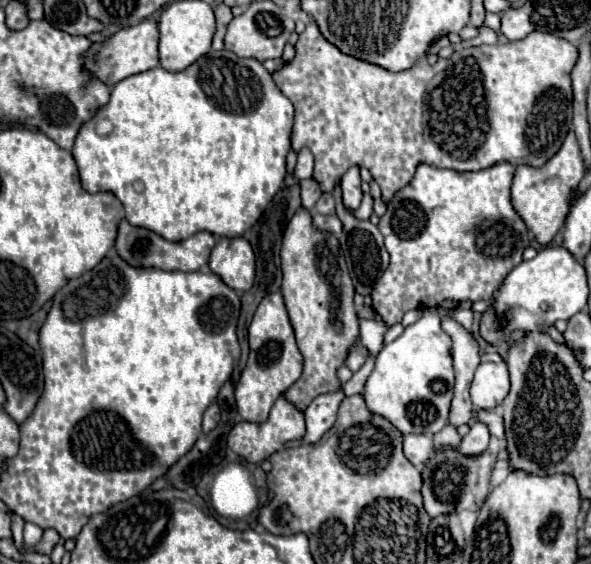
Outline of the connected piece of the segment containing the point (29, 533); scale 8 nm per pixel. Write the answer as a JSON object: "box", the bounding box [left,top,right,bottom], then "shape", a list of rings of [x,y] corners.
{"box":[24,524,42,546],"shape":[[[26,524],[24,526],[24,542],[26,546],[34,546],[42,538],[42,528],[36,524]]]}

